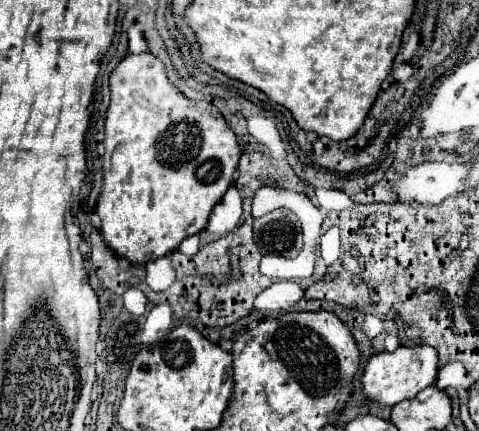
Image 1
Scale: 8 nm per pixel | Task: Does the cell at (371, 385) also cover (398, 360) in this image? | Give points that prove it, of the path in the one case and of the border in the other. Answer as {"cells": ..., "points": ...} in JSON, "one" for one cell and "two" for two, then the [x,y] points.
{"cells":"one","points":[[384,383]]}

